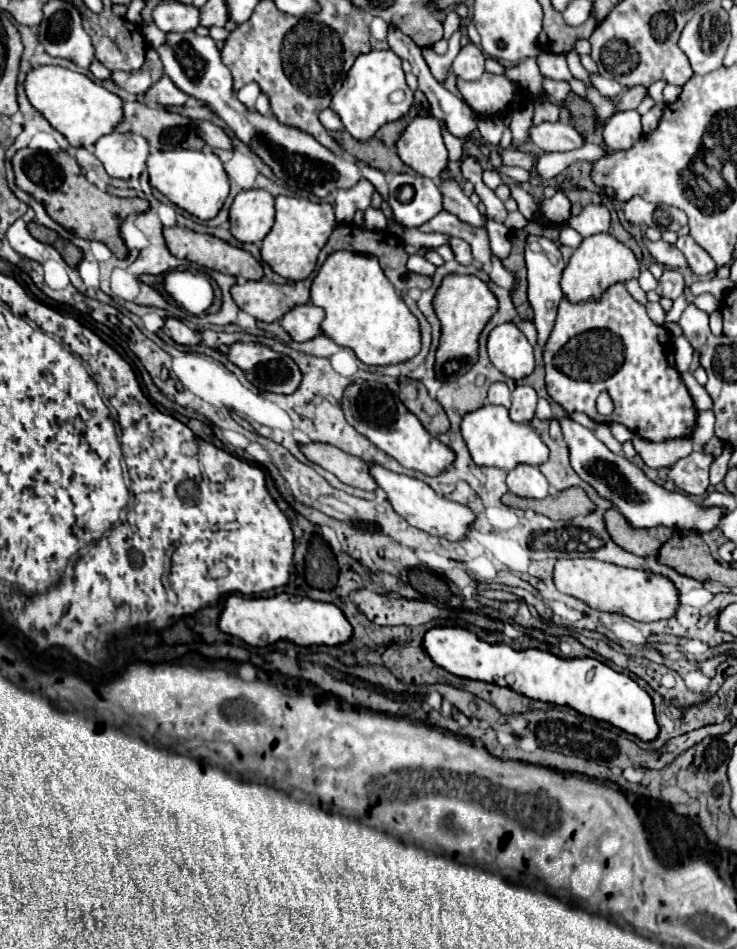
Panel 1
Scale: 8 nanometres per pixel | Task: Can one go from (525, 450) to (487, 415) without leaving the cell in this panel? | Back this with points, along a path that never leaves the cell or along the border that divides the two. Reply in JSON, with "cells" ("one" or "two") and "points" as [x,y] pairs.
{"cells":"one","points":[[502,439]]}

